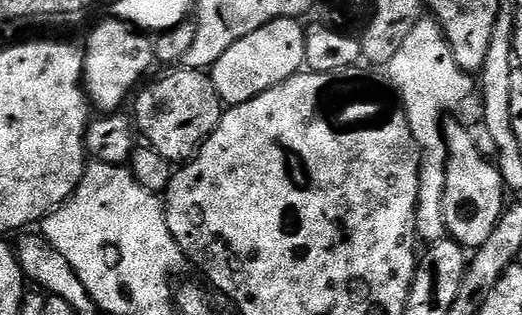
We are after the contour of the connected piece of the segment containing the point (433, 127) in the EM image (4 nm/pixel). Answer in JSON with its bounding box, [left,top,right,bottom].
[387,17,475,245]

